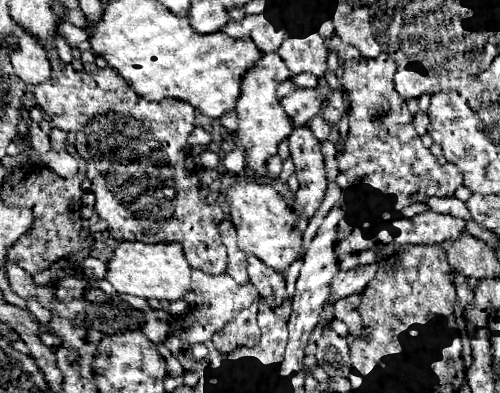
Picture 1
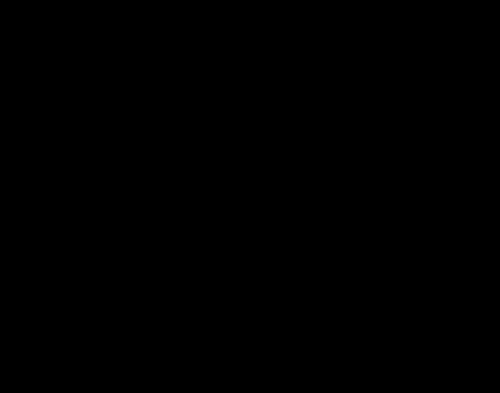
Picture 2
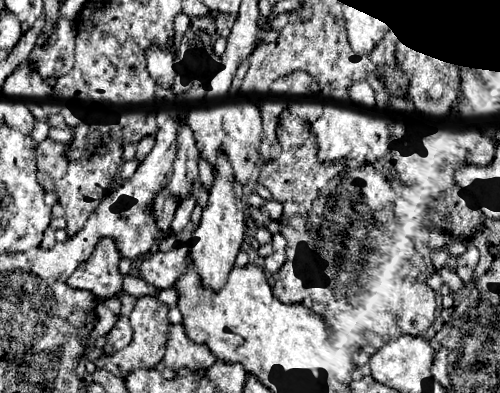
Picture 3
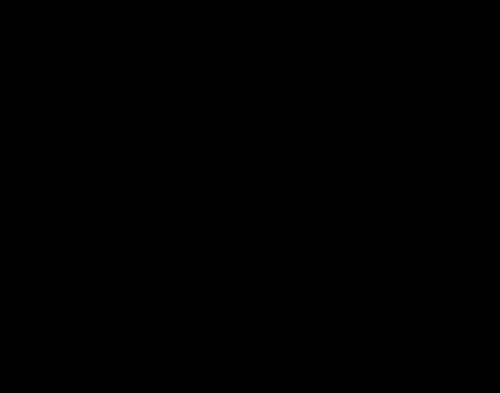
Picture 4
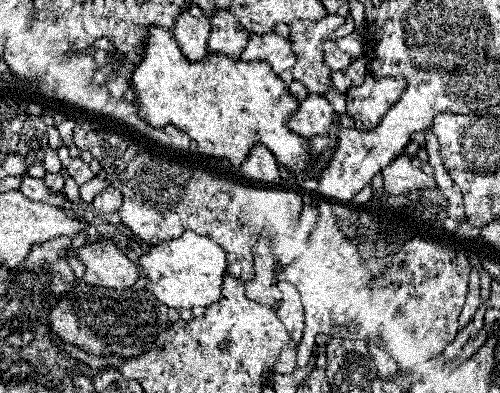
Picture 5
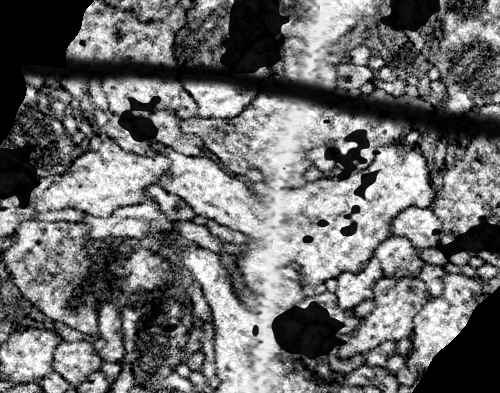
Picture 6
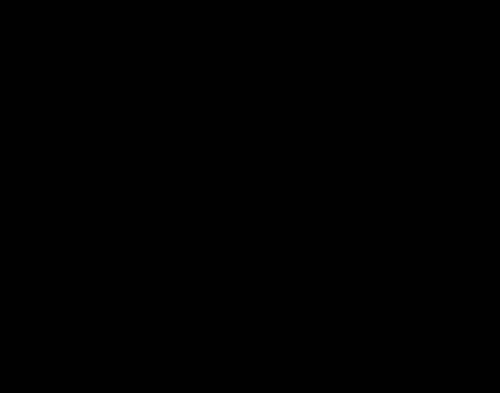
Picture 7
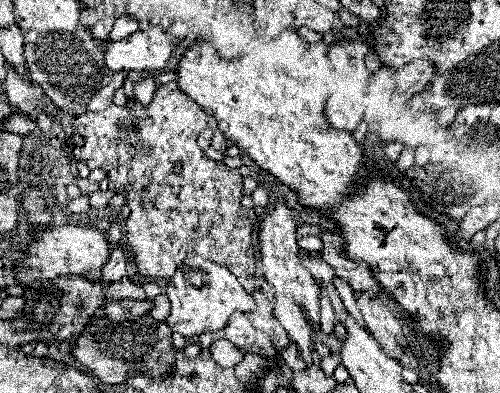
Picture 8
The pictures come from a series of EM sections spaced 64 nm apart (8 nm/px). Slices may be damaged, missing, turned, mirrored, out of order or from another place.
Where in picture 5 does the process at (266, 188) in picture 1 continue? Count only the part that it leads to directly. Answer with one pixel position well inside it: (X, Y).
(338, 302)

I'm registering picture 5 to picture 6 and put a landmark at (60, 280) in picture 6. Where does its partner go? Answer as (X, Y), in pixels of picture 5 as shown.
(432, 277)

